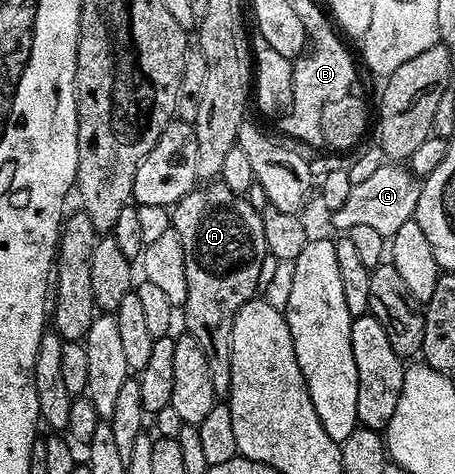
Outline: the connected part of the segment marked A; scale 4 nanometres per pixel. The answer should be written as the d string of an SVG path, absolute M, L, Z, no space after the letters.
M212 180L197 185L170 210L170 229L178 232L182 256L186 260L183 329L202 344L206 364L210 364L210 381L220 396L232 389L234 316L238 316L242 304L257 297L266 270L264 258L269 257L266 232L262 232L262 213L248 200L245 195L233 192L225 182Z

